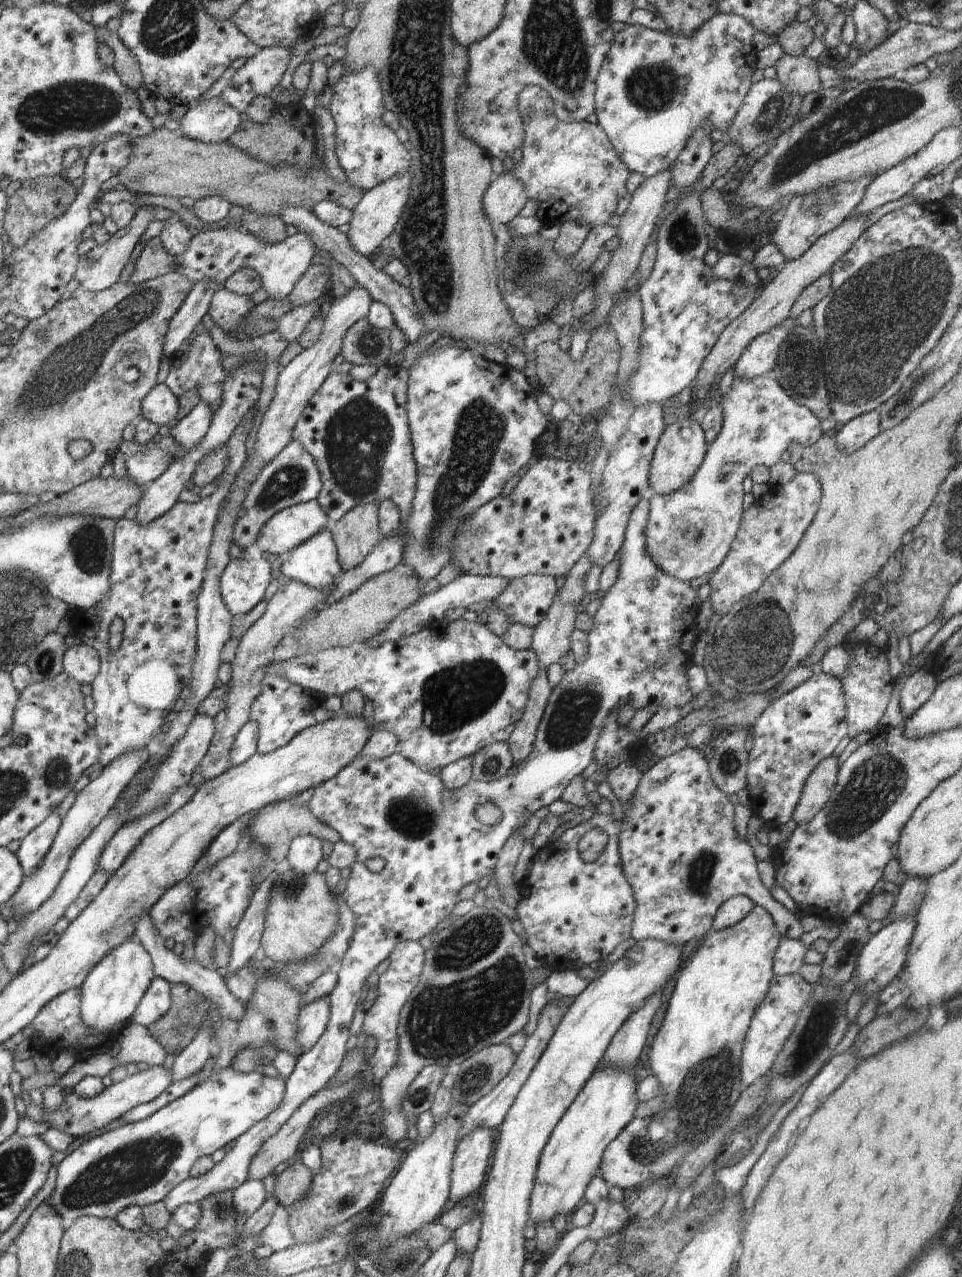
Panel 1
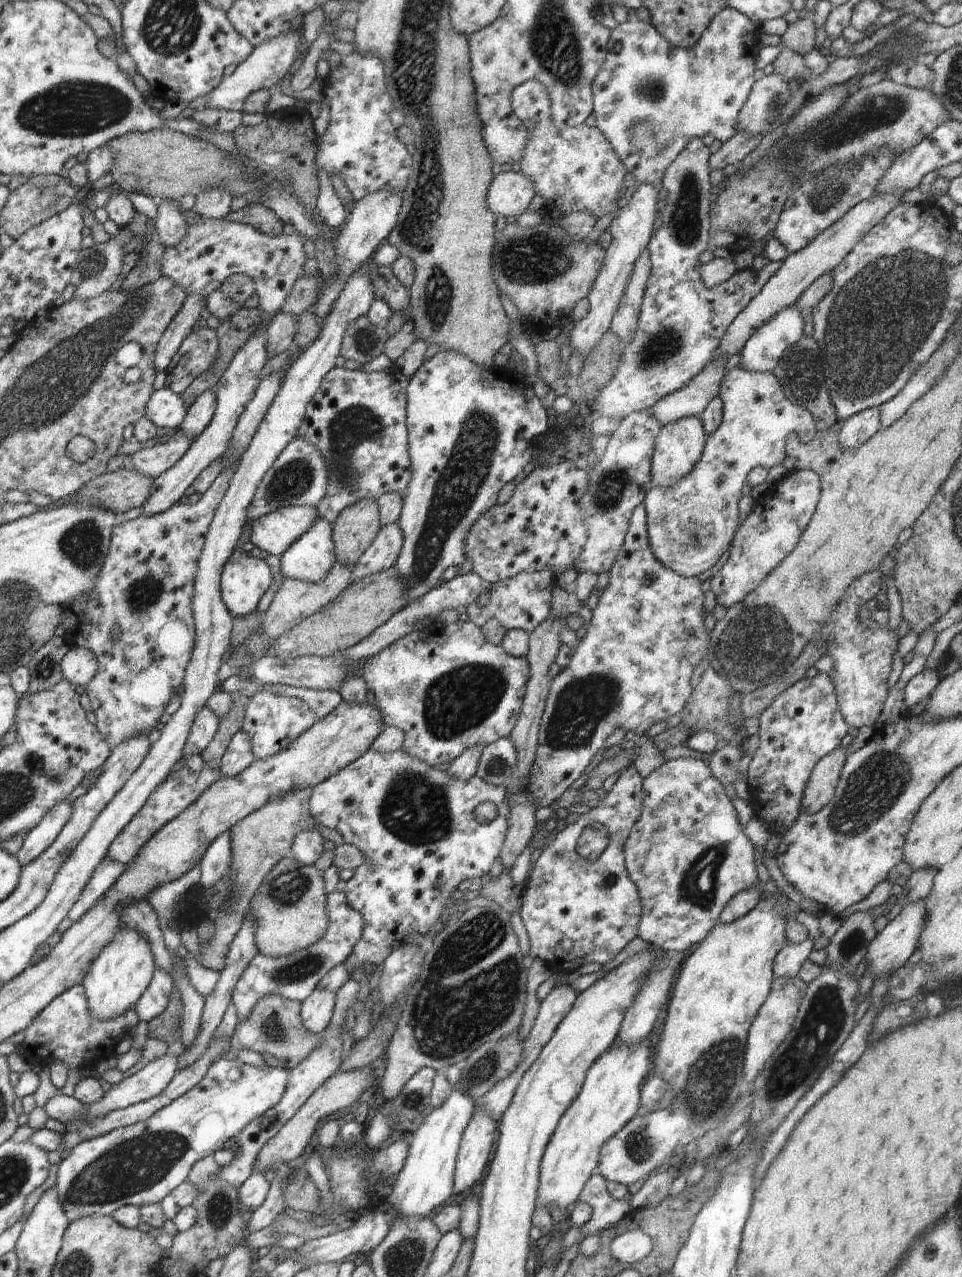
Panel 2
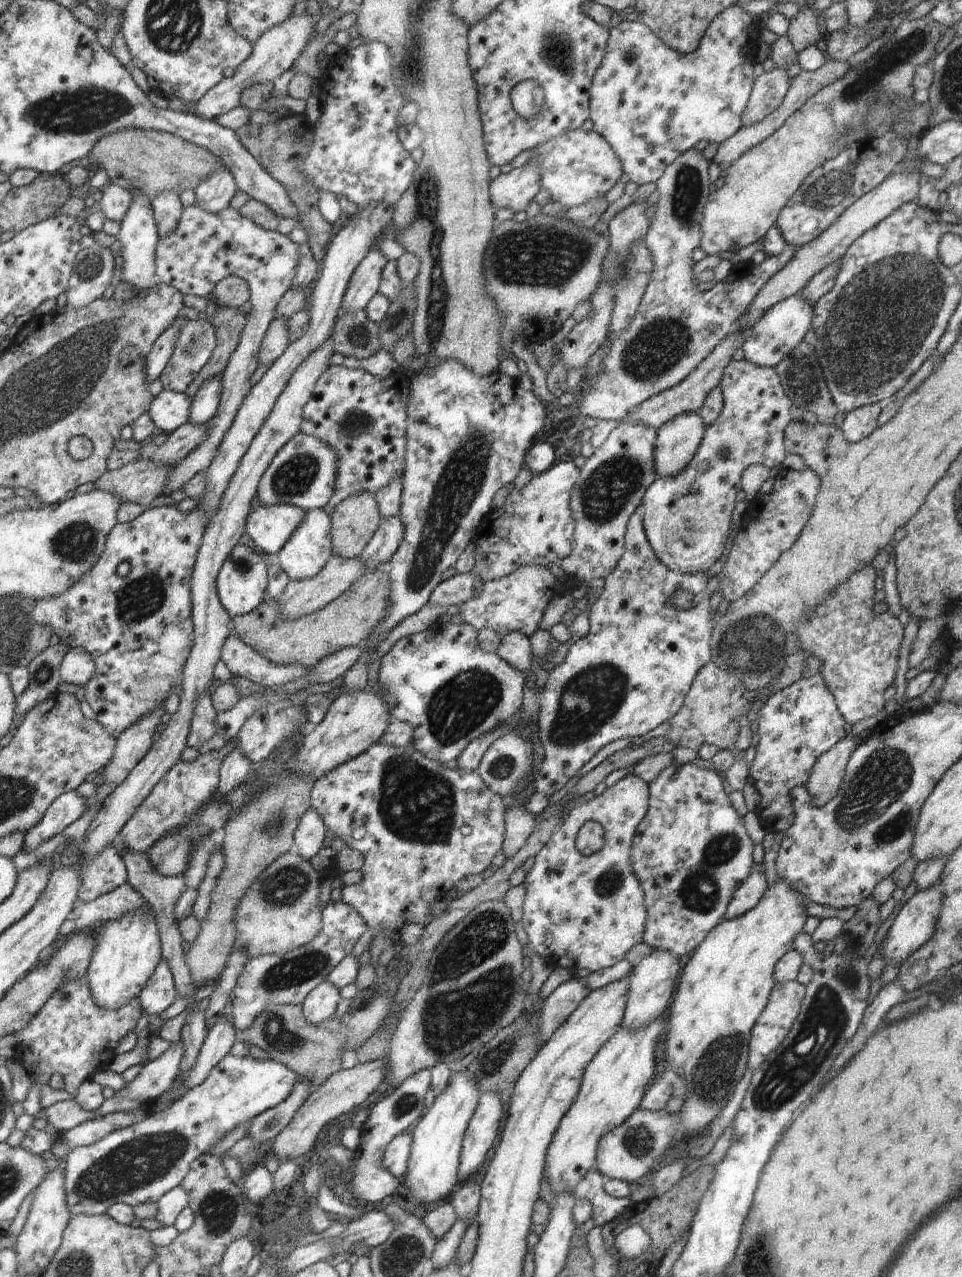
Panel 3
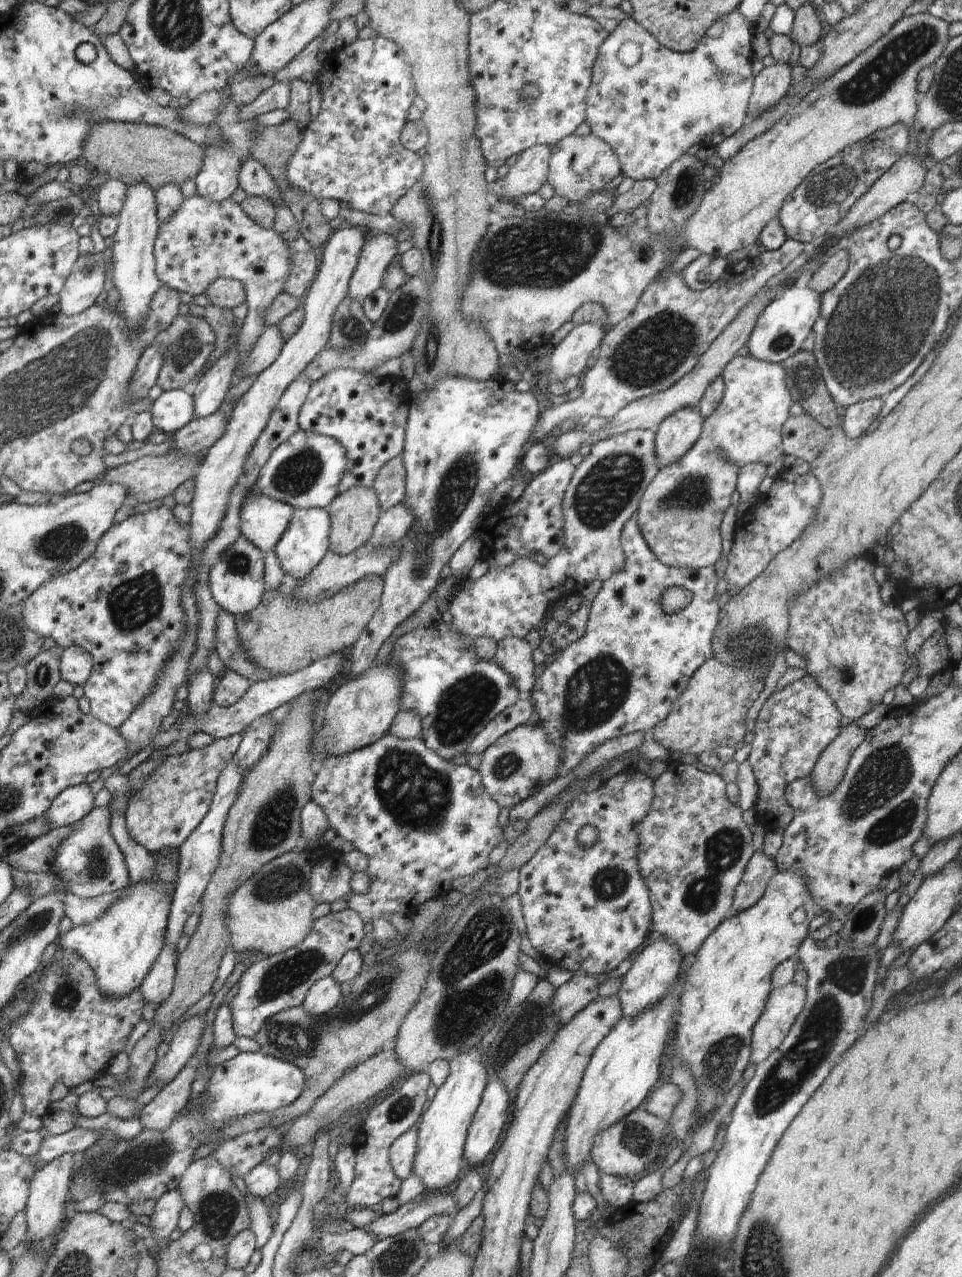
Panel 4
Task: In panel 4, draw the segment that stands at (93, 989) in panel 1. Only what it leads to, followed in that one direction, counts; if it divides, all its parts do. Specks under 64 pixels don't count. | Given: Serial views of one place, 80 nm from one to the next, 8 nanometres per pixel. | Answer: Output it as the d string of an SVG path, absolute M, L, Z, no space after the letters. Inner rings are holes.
M170 847L170 850L170 855L158 853L158 856L153 856L154 874L150 874L148 879L142 878L142 882L125 887L118 900L102 914L102 918L73 926L58 936L58 948L76 953L86 960L96 974L98 990L102 990L108 998L120 998L139 988L162 950L178 878L179 854L175 847Z

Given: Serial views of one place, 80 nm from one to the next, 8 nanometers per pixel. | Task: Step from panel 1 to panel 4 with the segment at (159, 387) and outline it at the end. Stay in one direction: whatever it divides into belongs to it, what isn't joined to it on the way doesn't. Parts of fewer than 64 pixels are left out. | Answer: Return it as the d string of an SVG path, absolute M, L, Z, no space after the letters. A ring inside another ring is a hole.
M183 389L164 391L153 401L151 415L157 432L167 432L172 436L196 418L194 398Z

